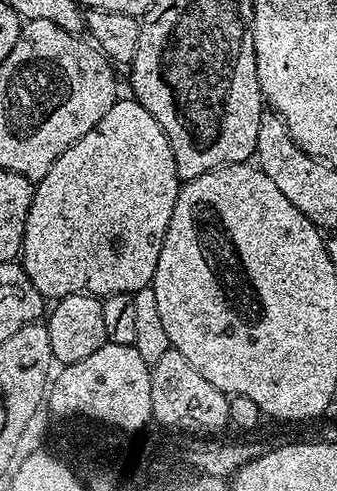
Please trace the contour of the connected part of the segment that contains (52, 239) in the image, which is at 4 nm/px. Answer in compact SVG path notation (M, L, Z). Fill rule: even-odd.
M126 96L114 102L113 107L75 144L71 144L59 157L51 164L47 176L43 176L33 188L33 199L29 204L29 211L25 217L25 227L23 228L23 238L21 240L21 253L19 264L27 272L31 284L40 292L42 298L46 300L56 300L66 298L72 294L92 294L94 296L104 296L106 294L134 294L136 290L150 285L155 276L155 264L159 264L159 252L167 232L167 224L171 220L171 212L175 208L175 200L179 189L179 179L175 168L174 157L171 156L171 144L167 144L167 136L163 128L159 128L159 120L147 112L132 97Z

